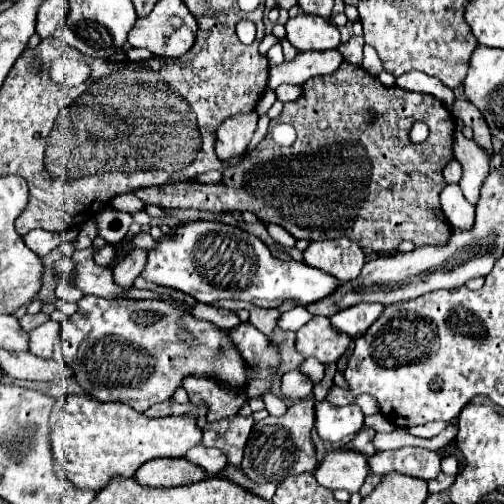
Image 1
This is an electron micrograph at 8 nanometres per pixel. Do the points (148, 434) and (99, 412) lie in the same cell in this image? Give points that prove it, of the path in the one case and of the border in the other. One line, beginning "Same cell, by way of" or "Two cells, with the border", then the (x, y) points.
Same cell, by way of (131, 438)

